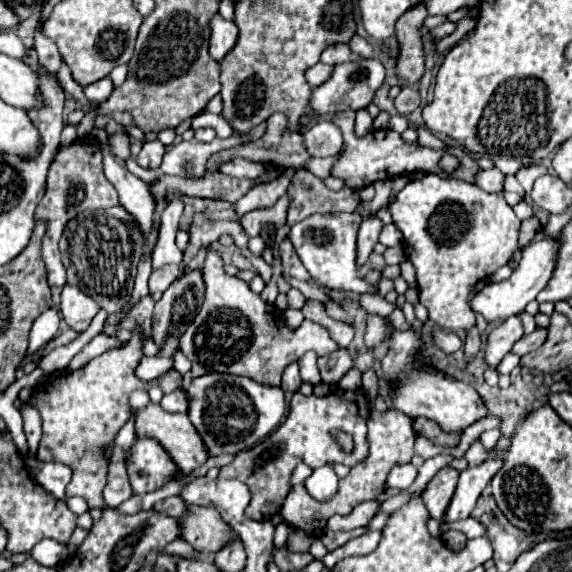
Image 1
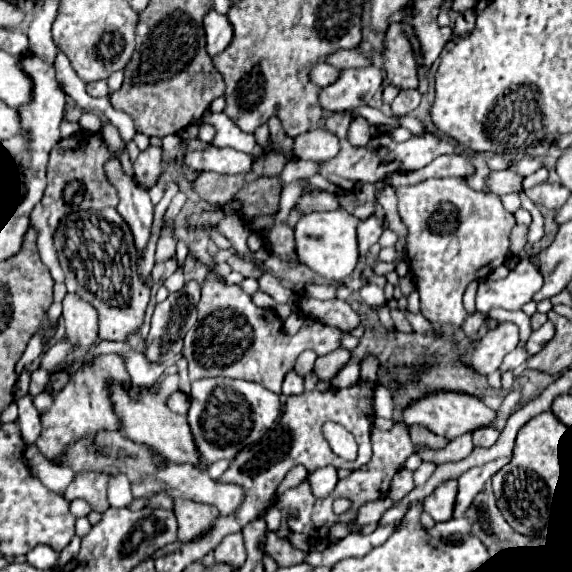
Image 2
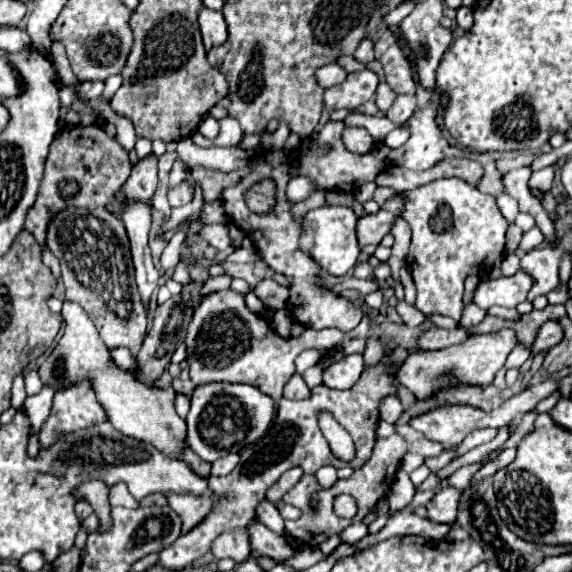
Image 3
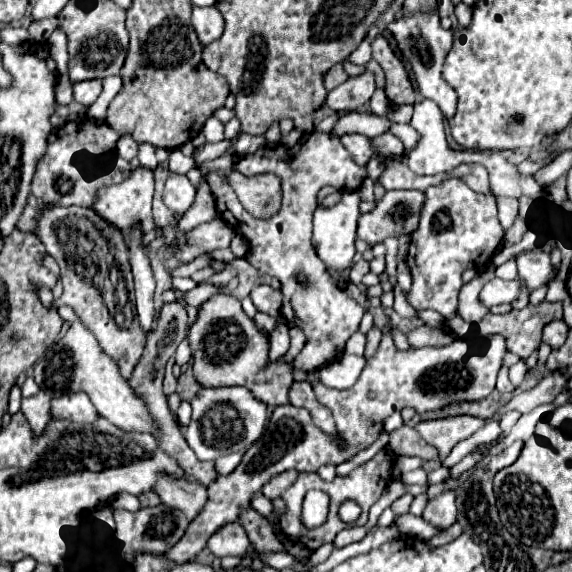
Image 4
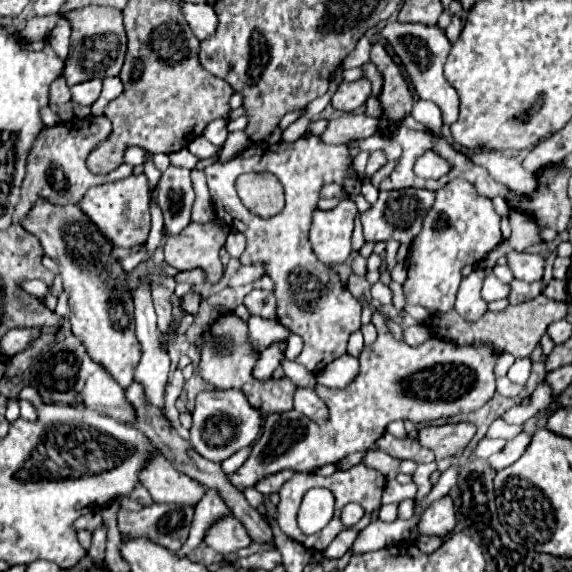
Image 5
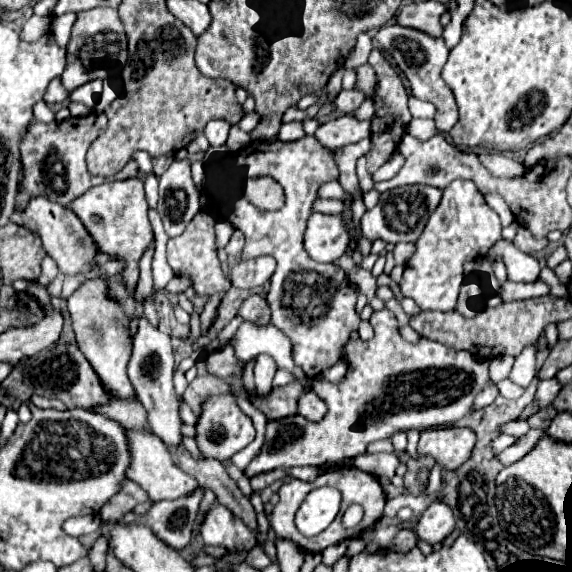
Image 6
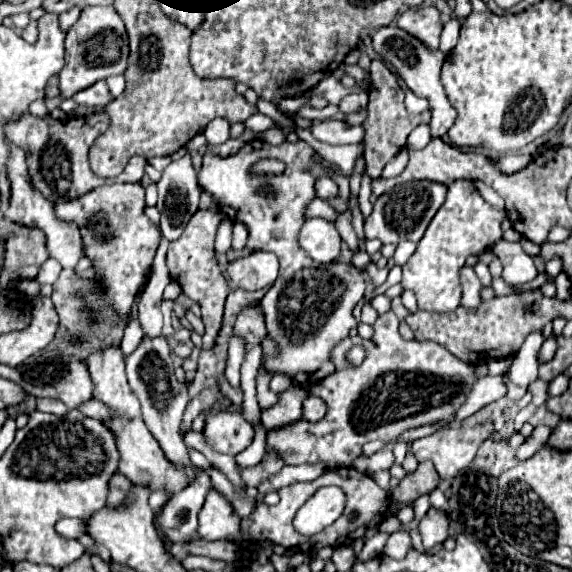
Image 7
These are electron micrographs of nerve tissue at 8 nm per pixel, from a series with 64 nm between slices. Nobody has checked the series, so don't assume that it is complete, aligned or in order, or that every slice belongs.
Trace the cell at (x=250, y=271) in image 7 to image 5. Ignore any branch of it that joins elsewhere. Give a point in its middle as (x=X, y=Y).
(x=246, y=275)

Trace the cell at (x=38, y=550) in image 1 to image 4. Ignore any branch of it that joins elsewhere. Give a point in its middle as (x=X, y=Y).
(x=25, y=568)

